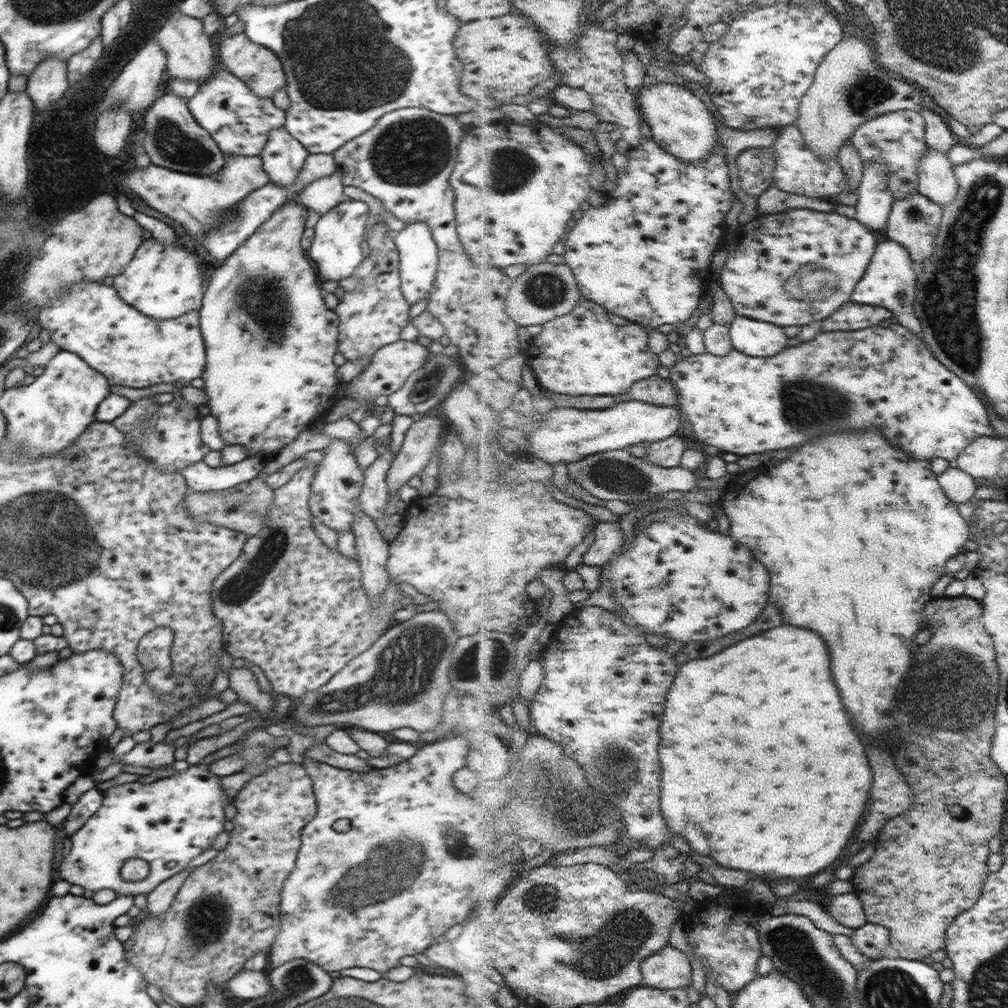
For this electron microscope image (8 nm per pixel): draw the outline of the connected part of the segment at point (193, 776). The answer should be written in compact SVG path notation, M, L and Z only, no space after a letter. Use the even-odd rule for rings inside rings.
M200 763L199 765L191 765L188 770L176 774L170 778L164 778L156 780L156 782L150 782L150 784L142 784L142 782L130 782L129 784L120 784L120 786L112 786L108 790L102 792L103 800L100 808L86 821L84 826L80 827L74 834L68 836L68 850L65 859L63 859L56 870L57 879L67 880L71 884L76 884L76 886L81 886L83 889L92 890L94 892L98 890L114 890L118 896L138 896L138 894L150 894L158 884L168 880L171 876L178 874L181 870L186 868L187 864L190 864L192 860L198 857L200 854L211 848L211 845L219 838L219 834L224 832L224 822L226 822L226 810L224 806L228 804L228 795L224 792L222 788L220 776L212 774L210 772L209 766L205 763ZM128 858L140 858L148 862L148 876L144 880L136 880L136 882L126 882L120 876L120 869L124 861Z

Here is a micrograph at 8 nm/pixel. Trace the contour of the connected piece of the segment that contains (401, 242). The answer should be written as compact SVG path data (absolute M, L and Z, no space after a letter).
M424 222L407 224L396 233L393 242L399 253L399 276L402 297L412 307L421 300L429 299L434 289L439 264L439 248L433 240L429 227Z

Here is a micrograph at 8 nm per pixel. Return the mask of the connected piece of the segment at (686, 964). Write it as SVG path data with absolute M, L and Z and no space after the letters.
M668 945L642 965L644 985L661 990L679 990L692 985L694 968L688 954Z

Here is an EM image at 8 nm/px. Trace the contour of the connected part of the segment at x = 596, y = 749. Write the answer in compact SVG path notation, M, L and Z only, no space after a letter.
M583 607L568 614L561 622L556 624L554 637L547 644L544 650L544 668L546 668L546 681L544 686L538 691L536 698L529 702L524 708L525 714L530 726L534 732L544 735L545 738L554 740L566 749L566 754L574 760L578 760L582 764L587 775L589 784L594 786L596 790L600 790L604 797L610 802L614 802L622 812L624 812L624 822L626 822L626 830L620 841L620 846L629 852L634 850L649 849L656 853L666 842L668 842L668 824L666 818L662 814L662 760L660 760L660 744L662 744L661 727L664 722L664 714L666 714L666 702L668 702L668 693L676 681L678 670L681 670L680 664L676 662L676 658L672 656L672 652L668 652L668 648L652 646L646 640L646 634L638 634L634 630L634 624L626 622L618 618L614 611L602 608Z

